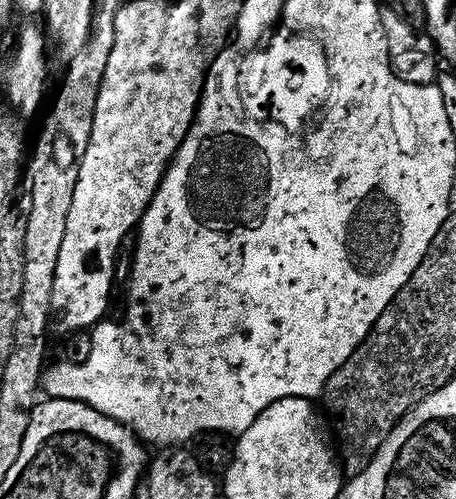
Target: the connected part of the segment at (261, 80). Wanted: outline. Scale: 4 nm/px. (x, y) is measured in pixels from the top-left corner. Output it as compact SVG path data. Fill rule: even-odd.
M279 34L268 37L263 47L255 49L249 53L243 60L241 66L238 65L238 85L243 88L243 100L249 114L257 120L279 121L289 130L305 128L306 124L314 116L324 109L326 101L329 100L330 94L330 70L327 63L327 55L320 43L306 35L296 34ZM263 96L271 98L271 102L265 106Z

